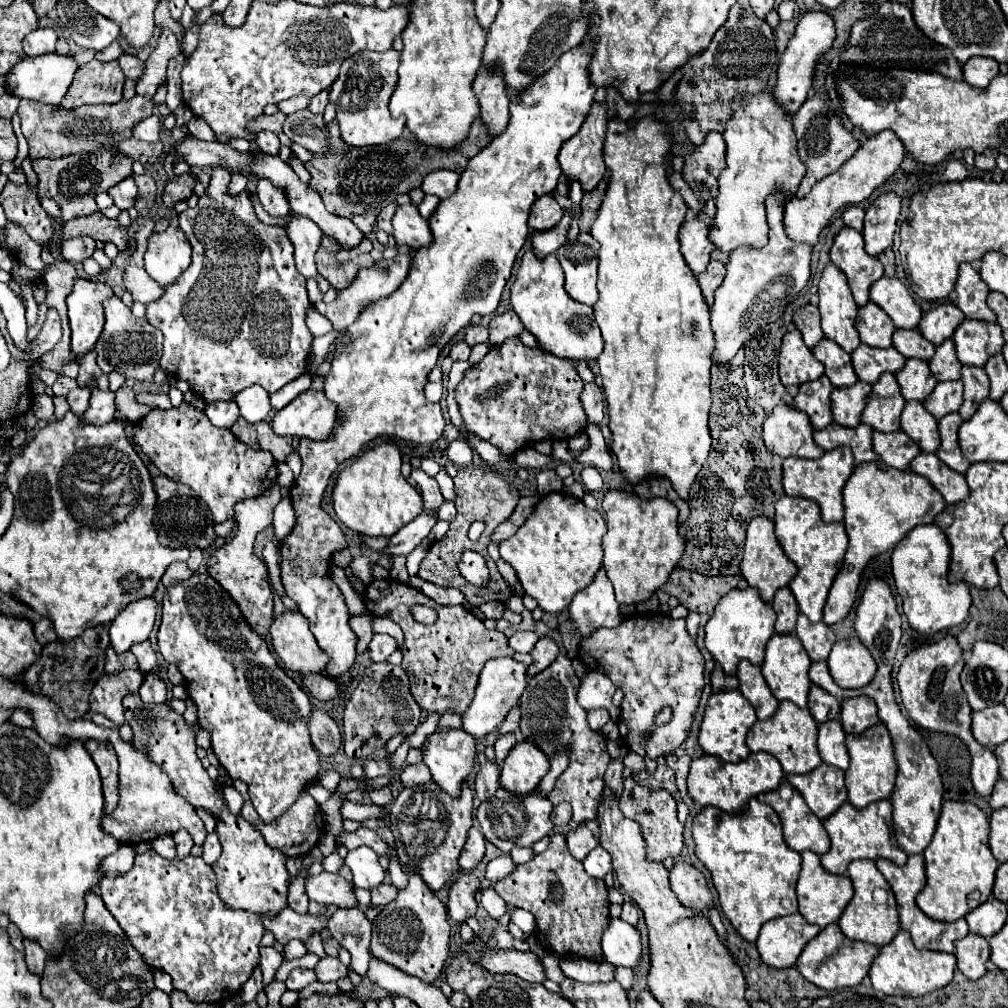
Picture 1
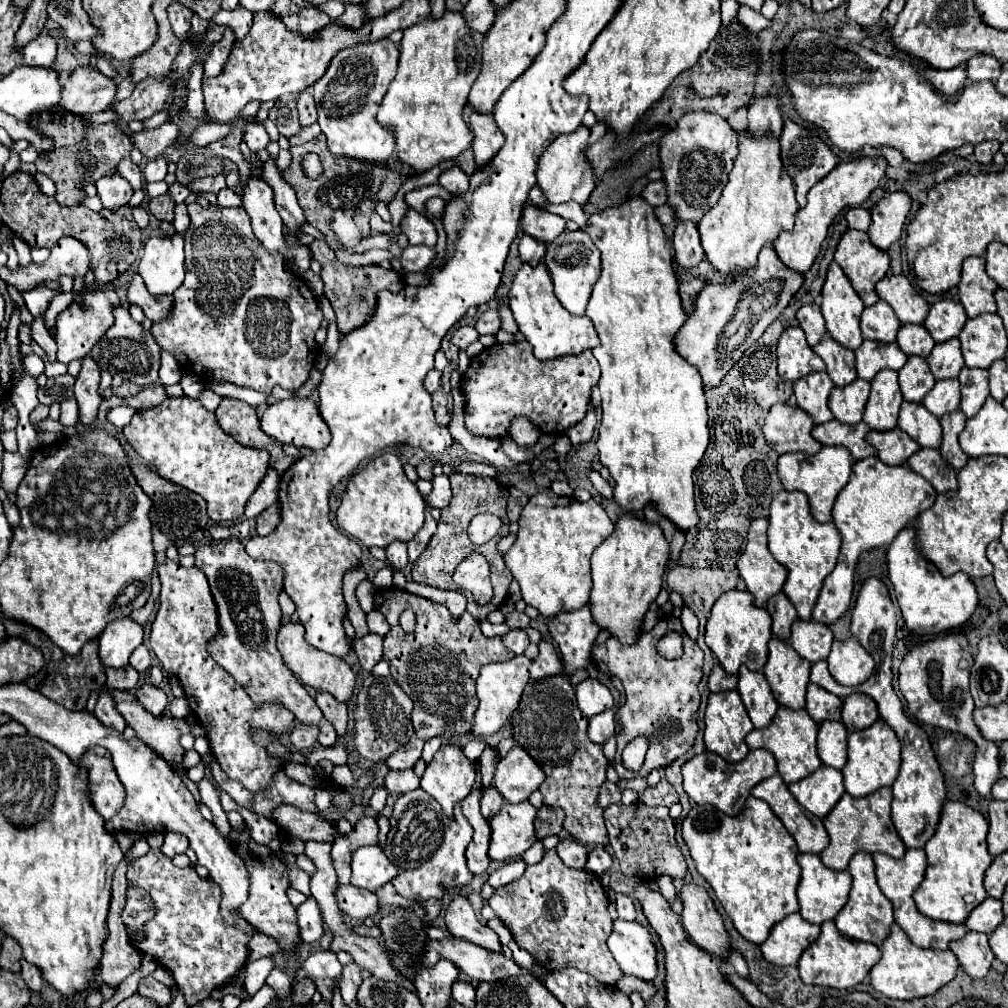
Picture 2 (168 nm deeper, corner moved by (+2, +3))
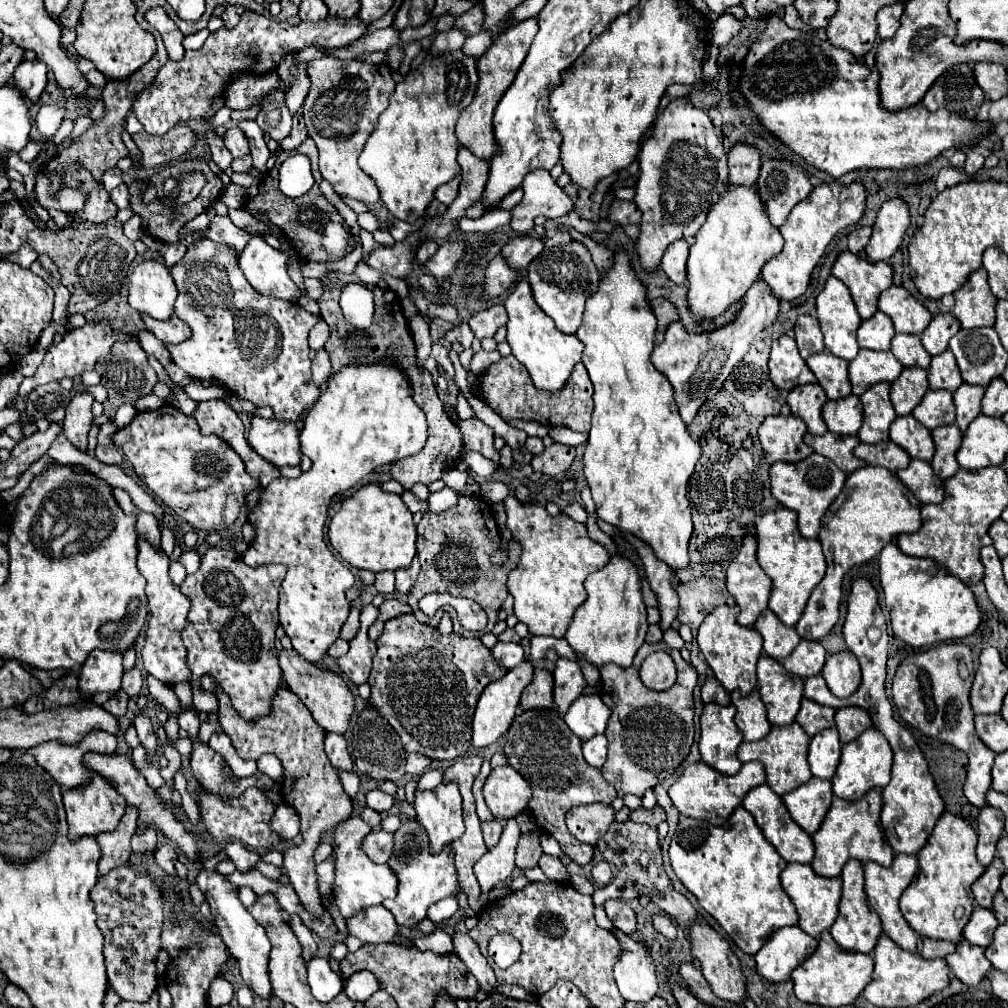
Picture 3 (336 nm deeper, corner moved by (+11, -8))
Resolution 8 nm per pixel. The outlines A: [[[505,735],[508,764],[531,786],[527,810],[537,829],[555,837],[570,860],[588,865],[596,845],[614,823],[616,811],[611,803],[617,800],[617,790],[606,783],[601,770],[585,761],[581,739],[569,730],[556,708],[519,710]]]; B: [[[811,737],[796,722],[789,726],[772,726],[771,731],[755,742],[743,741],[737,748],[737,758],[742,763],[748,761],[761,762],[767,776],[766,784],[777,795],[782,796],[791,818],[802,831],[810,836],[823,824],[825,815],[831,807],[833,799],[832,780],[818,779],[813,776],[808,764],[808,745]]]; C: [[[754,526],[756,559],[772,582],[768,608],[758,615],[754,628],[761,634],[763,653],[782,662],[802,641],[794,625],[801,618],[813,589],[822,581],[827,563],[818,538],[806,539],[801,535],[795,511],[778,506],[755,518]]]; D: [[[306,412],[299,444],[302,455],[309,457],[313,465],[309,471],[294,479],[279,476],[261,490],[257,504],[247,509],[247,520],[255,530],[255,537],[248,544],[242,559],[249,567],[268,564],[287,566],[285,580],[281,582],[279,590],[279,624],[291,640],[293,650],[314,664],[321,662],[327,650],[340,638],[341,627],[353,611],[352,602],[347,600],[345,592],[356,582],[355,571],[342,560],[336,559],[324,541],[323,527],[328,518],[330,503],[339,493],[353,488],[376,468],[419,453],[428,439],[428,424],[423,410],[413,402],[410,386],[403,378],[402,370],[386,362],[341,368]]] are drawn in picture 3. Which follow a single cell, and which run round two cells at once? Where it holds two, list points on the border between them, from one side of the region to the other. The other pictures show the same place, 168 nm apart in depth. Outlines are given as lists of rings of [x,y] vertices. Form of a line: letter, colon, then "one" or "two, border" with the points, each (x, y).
A: two, border (610, 806), (603, 802), (575, 805), (565, 814), (566, 827), (594, 848)
B: two, border (814, 776), (798, 786), (782, 796)
C: two, border (767, 608), (786, 625), (793, 627)
D: one

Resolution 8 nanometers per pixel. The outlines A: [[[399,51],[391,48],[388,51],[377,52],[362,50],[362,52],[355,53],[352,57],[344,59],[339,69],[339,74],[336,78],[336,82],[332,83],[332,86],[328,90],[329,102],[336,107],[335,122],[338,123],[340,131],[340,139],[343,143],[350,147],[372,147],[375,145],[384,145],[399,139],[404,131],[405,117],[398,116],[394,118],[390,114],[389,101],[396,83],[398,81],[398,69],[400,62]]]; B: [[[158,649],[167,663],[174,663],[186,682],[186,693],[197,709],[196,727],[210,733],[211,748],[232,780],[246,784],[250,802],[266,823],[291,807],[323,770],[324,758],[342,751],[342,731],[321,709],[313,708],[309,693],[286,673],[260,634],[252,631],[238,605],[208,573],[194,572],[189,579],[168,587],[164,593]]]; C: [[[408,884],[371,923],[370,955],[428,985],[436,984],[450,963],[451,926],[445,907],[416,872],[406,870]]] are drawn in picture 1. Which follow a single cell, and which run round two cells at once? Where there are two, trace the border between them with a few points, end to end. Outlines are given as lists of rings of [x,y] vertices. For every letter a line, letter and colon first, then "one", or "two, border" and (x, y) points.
A: one
B: two, border (313, 708), (307, 718), (307, 731), (311, 745), (322, 759)
C: one

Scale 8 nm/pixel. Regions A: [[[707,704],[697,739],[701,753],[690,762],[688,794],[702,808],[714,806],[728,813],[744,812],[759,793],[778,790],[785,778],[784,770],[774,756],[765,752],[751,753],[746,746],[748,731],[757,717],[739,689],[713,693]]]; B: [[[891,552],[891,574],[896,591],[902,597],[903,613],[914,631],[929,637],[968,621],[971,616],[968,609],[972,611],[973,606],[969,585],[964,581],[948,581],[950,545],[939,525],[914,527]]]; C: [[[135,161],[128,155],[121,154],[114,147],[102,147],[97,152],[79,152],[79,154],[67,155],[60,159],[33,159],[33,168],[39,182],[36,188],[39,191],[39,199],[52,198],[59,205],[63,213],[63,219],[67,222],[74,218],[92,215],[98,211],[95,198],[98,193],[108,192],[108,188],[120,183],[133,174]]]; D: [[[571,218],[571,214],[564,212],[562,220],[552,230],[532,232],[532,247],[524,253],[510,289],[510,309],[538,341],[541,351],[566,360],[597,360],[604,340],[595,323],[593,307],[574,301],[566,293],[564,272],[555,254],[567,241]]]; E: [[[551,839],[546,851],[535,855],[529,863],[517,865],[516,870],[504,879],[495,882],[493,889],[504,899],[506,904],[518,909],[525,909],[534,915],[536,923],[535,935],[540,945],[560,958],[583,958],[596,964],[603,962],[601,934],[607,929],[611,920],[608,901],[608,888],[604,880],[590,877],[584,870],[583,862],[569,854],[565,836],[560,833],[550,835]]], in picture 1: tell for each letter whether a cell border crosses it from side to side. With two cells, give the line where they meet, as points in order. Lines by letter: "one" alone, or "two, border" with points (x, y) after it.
A: two, border (701, 753), (713, 754), (728, 762), (737, 762), (751, 754)
B: one
C: one
D: two, border (531, 247), (534, 254), (541, 259), (548, 254), (554, 254)
E: one

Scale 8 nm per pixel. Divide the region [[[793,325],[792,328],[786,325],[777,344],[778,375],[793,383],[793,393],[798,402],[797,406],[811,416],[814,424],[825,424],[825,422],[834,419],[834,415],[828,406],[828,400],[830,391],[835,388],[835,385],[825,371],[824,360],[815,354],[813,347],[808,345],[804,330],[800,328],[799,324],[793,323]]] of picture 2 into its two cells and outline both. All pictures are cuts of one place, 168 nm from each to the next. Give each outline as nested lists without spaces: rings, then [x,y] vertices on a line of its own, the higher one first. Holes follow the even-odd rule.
[[[799,324],[786,325],[777,344],[778,375],[787,381],[796,382],[808,374],[825,371],[825,364],[808,345],[805,333]]]
[[[826,371],[814,372],[793,382],[797,406],[811,416],[815,425],[825,424],[834,419],[828,406],[830,391],[834,388],[835,385]]]

